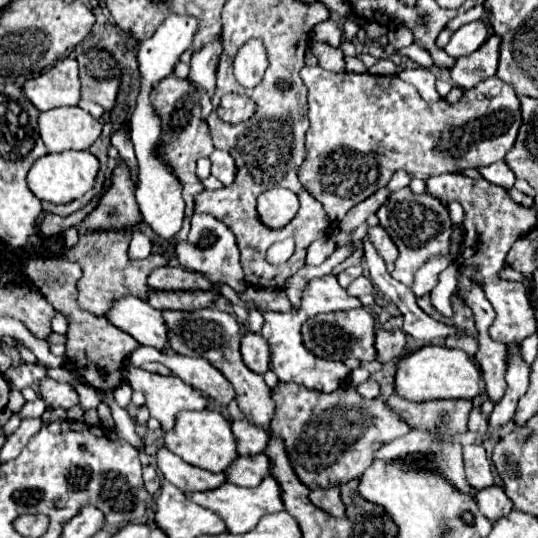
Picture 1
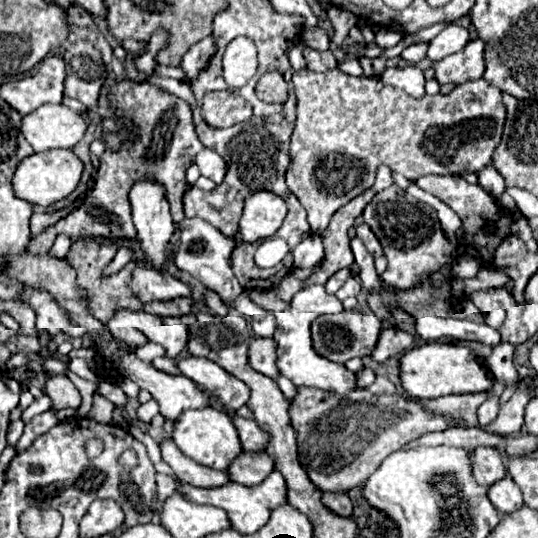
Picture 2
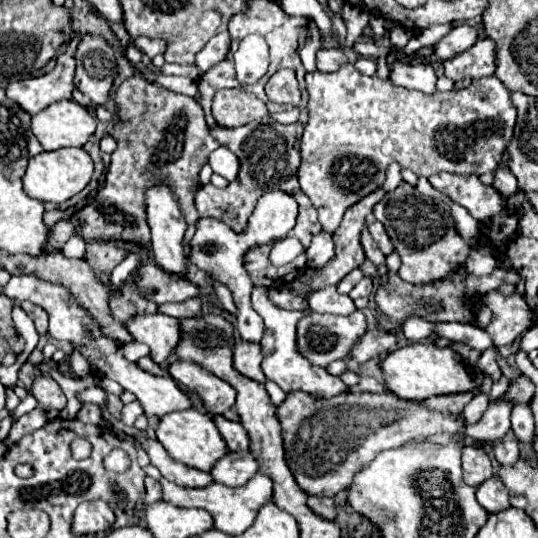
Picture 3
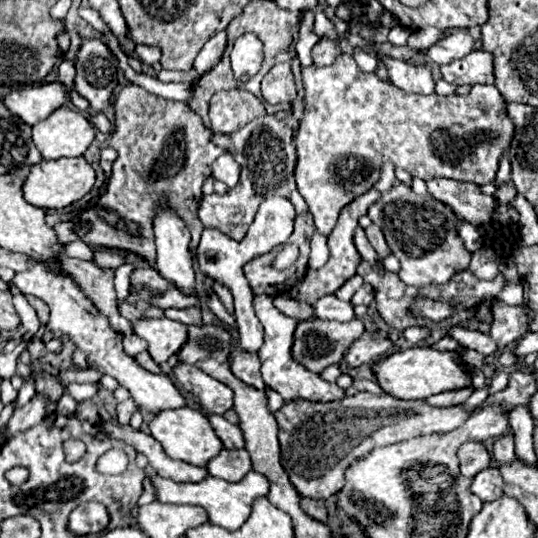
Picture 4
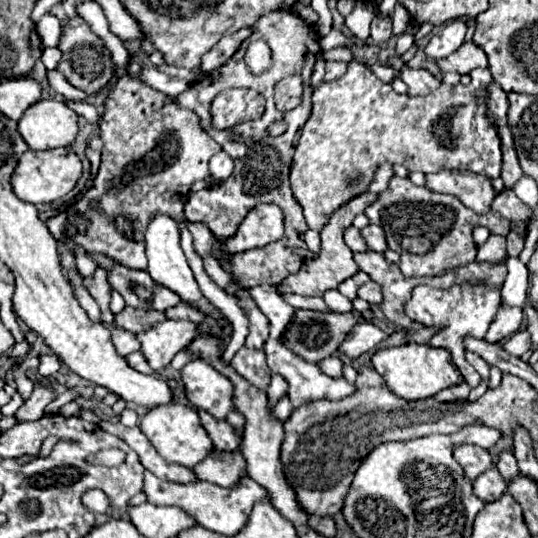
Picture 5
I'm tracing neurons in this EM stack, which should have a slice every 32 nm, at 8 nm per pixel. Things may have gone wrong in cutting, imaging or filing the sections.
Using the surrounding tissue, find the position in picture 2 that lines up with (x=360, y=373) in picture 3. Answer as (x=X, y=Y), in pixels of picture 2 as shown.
(x=372, y=372)

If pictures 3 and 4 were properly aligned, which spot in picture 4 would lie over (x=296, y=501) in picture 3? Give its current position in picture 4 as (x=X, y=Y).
(x=292, y=500)

